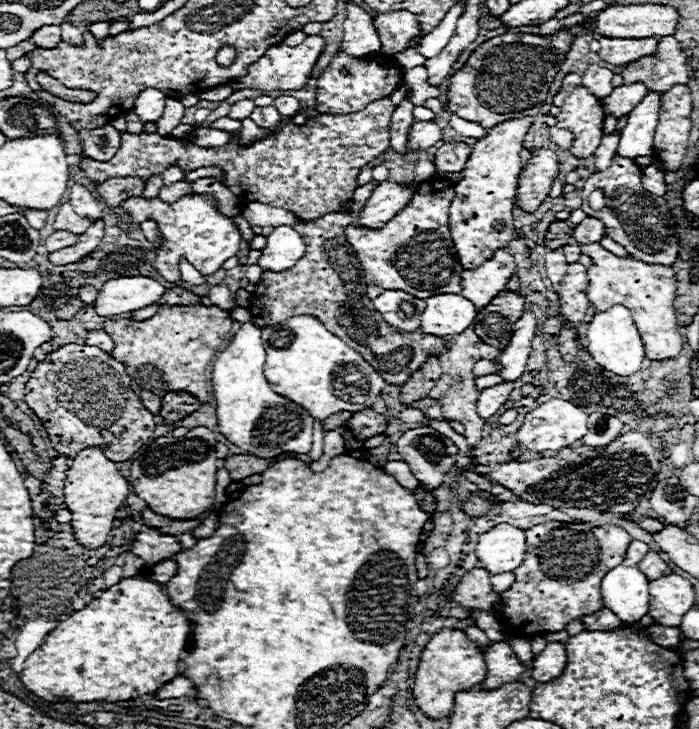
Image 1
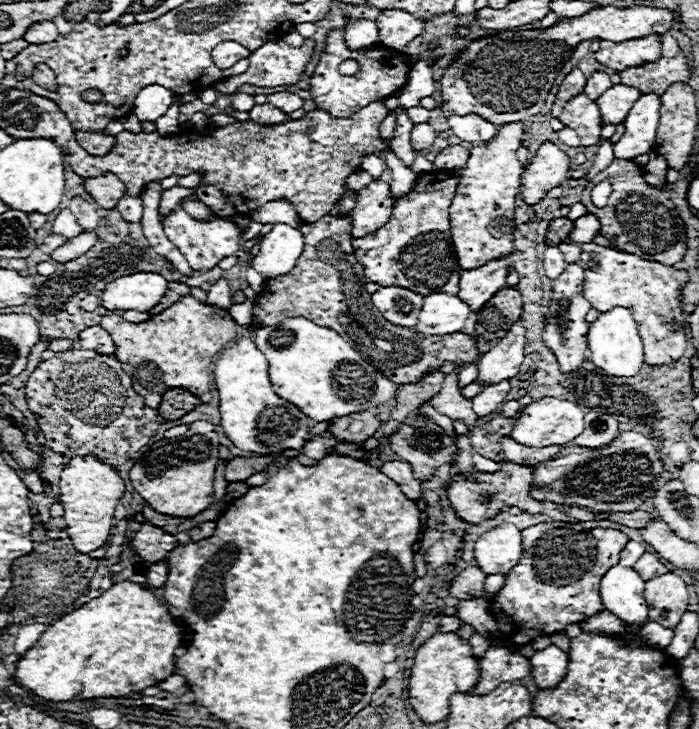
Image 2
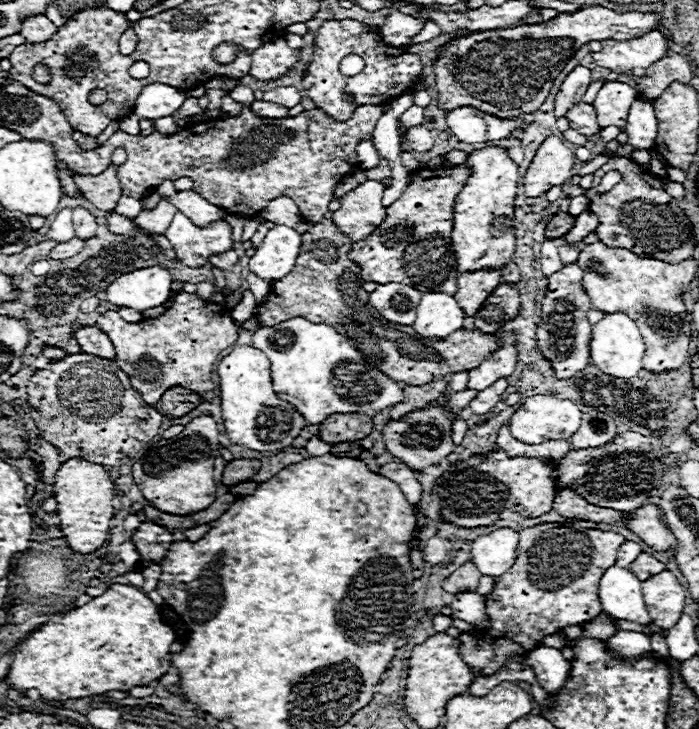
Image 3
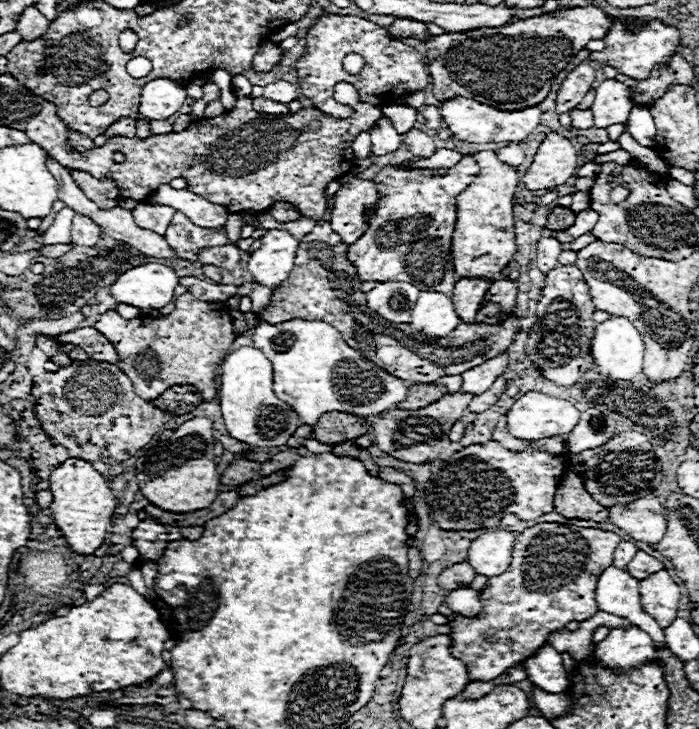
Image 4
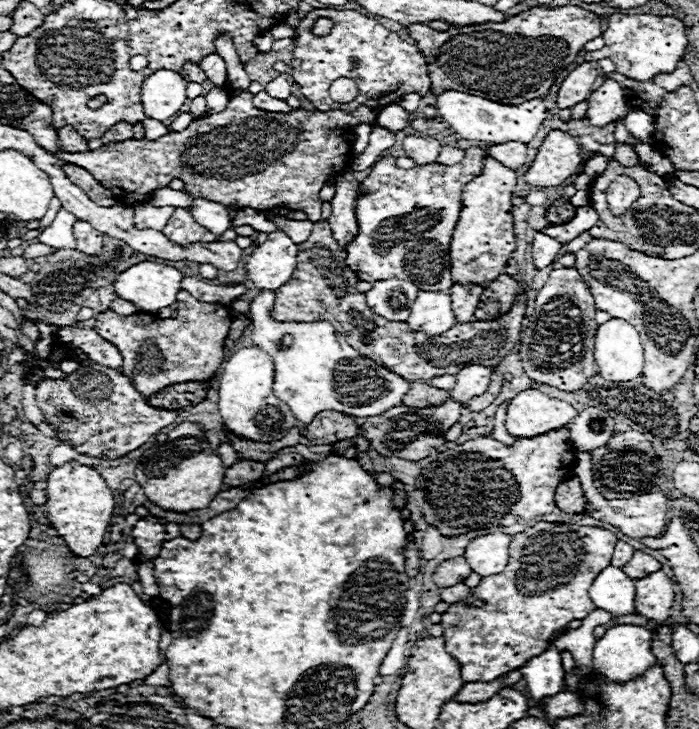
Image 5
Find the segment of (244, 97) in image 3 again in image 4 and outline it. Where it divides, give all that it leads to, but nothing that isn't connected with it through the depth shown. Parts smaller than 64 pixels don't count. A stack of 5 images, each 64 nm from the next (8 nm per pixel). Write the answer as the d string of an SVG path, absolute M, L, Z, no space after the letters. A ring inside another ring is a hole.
M242 74L232 76L232 94L234 96L244 96L244 94L250 94L250 92L252 92L252 84L248 82L246 76L242 76Z

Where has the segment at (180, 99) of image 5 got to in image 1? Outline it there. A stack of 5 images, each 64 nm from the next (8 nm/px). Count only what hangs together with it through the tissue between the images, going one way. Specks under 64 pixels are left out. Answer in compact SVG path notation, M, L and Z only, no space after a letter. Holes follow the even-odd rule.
M146 88L134 102L132 112L140 116L142 122L156 122L164 111L165 100L168 98L164 92L156 88Z

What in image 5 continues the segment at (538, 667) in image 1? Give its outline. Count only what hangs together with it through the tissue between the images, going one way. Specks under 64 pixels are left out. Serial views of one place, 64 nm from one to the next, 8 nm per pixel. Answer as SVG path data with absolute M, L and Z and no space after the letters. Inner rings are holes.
M550 646L544 654L540 654L540 658L530 658L520 668L520 674L528 682L532 700L542 708L542 700L556 696L564 686L565 672L560 650Z

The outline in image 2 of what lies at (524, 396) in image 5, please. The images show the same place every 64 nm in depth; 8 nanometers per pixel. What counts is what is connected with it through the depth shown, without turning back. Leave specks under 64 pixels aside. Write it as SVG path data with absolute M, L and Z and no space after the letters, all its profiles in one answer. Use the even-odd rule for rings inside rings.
M540 398L530 402L524 410L518 412L512 438L524 446L550 446L550 444L566 444L576 438L584 430L584 412L568 400L558 400L558 398Z

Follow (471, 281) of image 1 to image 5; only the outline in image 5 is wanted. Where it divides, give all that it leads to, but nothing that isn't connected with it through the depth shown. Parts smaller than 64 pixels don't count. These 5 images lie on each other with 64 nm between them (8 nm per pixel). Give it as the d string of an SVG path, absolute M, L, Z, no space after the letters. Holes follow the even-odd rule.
M454 284L450 288L450 298L452 298L452 312L456 314L458 322L472 322L474 312L478 308L478 298L482 294L482 286L460 286Z

